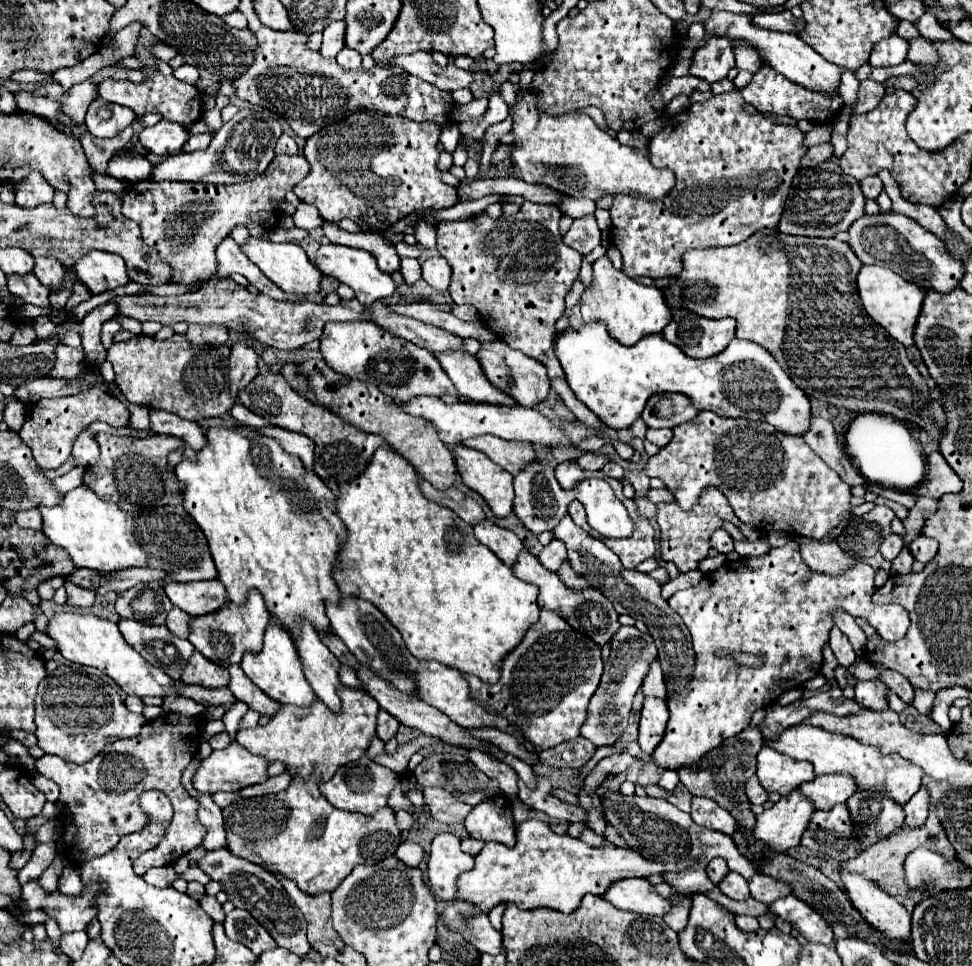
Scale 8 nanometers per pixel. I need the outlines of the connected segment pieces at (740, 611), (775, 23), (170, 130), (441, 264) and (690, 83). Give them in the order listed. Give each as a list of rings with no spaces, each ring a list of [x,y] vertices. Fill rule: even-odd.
[[[788,541],[784,547],[772,547],[760,557],[742,557],[738,561],[726,561],[714,573],[708,573],[696,587],[674,593],[668,605],[684,619],[690,629],[696,665],[694,675],[684,689],[680,701],[668,701],[670,721],[664,739],[654,749],[654,763],[664,769],[680,769],[680,765],[696,763],[704,753],[718,747],[724,739],[738,735],[752,719],[752,713],[760,707],[772,705],[784,691],[796,689],[796,683],[806,683],[816,677],[822,667],[822,647],[828,643],[828,633],[832,629],[832,611],[836,607],[852,613],[854,617],[870,619],[870,625],[888,641],[904,637],[910,627],[908,611],[898,603],[876,605],[872,601],[874,589],[874,567],[858,563],[842,575],[814,573],[804,565],[796,541]],[[726,649],[728,655],[720,657],[718,651]],[[732,653],[750,653],[762,659],[760,667],[748,667],[734,659]]]
[[[774,11],[774,13],[760,13],[754,15],[756,25],[766,27],[770,31],[788,31],[788,33],[800,33],[806,27],[804,19],[796,19],[790,11]]]
[[[162,119],[154,127],[142,129],[142,133],[138,135],[138,141],[150,153],[174,155],[174,153],[182,151],[182,145],[186,143],[188,137],[190,137],[188,129],[184,129],[182,125],[176,125],[172,121]]]
[[[430,257],[424,261],[422,265],[422,277],[428,285],[432,285],[434,289],[446,289],[448,281],[450,281],[450,265],[444,257]]]
[[[692,75],[684,77],[668,77],[660,86],[663,101],[667,105],[676,95],[692,95],[694,91],[708,91],[710,83],[704,79],[696,79]]]

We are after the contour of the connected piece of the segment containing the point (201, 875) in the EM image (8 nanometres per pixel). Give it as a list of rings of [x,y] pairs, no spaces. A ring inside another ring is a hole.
[[[198,866],[190,867],[185,873],[181,874],[181,877],[188,882],[197,881],[202,883],[202,885],[206,885],[211,880]]]

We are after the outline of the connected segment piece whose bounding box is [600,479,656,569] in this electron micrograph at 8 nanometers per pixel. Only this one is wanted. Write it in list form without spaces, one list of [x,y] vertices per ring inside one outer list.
[[[606,479],[606,481],[616,491],[616,497],[626,505],[628,513],[632,515],[632,519],[636,523],[636,531],[628,539],[604,539],[604,537],[600,537],[600,539],[604,541],[604,545],[608,545],[608,549],[612,549],[620,557],[620,561],[626,569],[636,569],[642,561],[654,557],[654,553],[656,553],[656,537],[654,537],[652,521],[640,513],[634,499],[626,499],[622,495],[622,481],[616,481],[616,479]]]

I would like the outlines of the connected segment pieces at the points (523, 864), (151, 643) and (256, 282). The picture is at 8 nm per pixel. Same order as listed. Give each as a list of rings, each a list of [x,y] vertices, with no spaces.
[[[526,819],[526,821],[516,825],[516,845],[514,847],[508,847],[502,843],[486,843],[484,845],[484,849],[476,855],[474,869],[466,871],[458,877],[458,897],[456,899],[474,903],[480,909],[484,909],[484,913],[488,913],[498,903],[516,903],[520,909],[550,907],[550,909],[556,909],[562,913],[572,913],[580,905],[580,899],[586,893],[602,895],[606,891],[606,887],[616,879],[648,877],[652,873],[664,873],[664,871],[682,871],[688,865],[690,865],[690,861],[668,863],[668,865],[654,863],[654,861],[640,857],[640,853],[636,853],[632,849],[622,849],[622,847],[616,847],[612,843],[606,843],[604,847],[588,847],[580,839],[554,833],[548,827],[548,823],[544,823],[544,821]]]
[[[120,619],[118,627],[126,643],[148,663],[160,667],[172,679],[180,679],[184,661],[188,661],[194,651],[188,639],[172,635],[164,625],[144,625],[136,619]]]
[[[224,237],[218,247],[216,247],[216,273],[214,277],[228,277],[232,273],[240,273],[244,275],[252,287],[258,289],[258,293],[268,295],[272,299],[278,301],[290,301],[290,303],[324,303],[324,297],[320,293],[310,293],[310,295],[296,295],[296,293],[286,293],[282,291],[278,285],[274,285],[272,281],[268,281],[268,277],[264,277],[260,273],[260,269],[256,269],[256,265],[252,265],[252,261],[248,261],[244,257],[244,253],[240,253],[236,241],[232,237]]]

